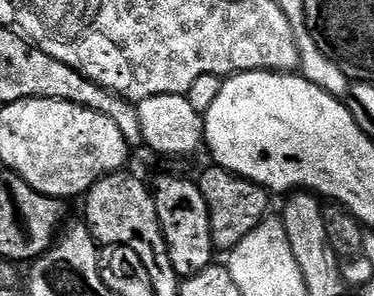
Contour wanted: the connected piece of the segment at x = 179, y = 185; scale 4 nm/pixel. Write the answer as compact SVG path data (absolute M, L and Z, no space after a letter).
M161 177L152 182L151 190L158 212L159 227L163 231L163 239L167 243L167 251L171 255L171 267L175 267L178 278L184 279L199 275L208 265L214 264L215 250L211 239L211 215L207 211L207 199L203 199L203 191L196 180L188 181L185 177Z

